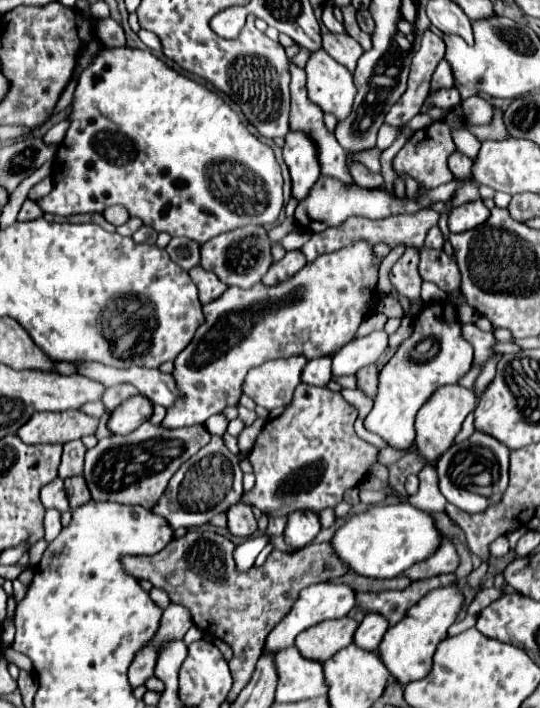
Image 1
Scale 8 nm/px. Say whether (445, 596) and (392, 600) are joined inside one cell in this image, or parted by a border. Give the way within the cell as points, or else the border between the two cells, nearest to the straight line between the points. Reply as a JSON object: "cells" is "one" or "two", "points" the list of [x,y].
{"cells":"two","points":[[390,626],[399,623],[407,614],[407,611],[427,595],[429,591],[455,584],[457,581]]}

